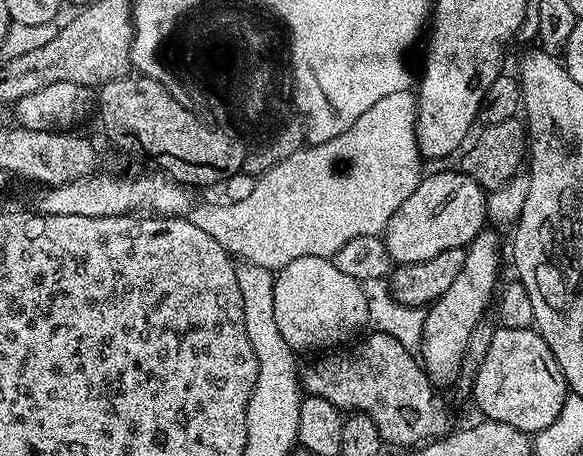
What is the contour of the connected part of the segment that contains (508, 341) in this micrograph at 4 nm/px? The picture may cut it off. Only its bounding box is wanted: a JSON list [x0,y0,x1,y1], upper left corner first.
[471,326,567,436]

